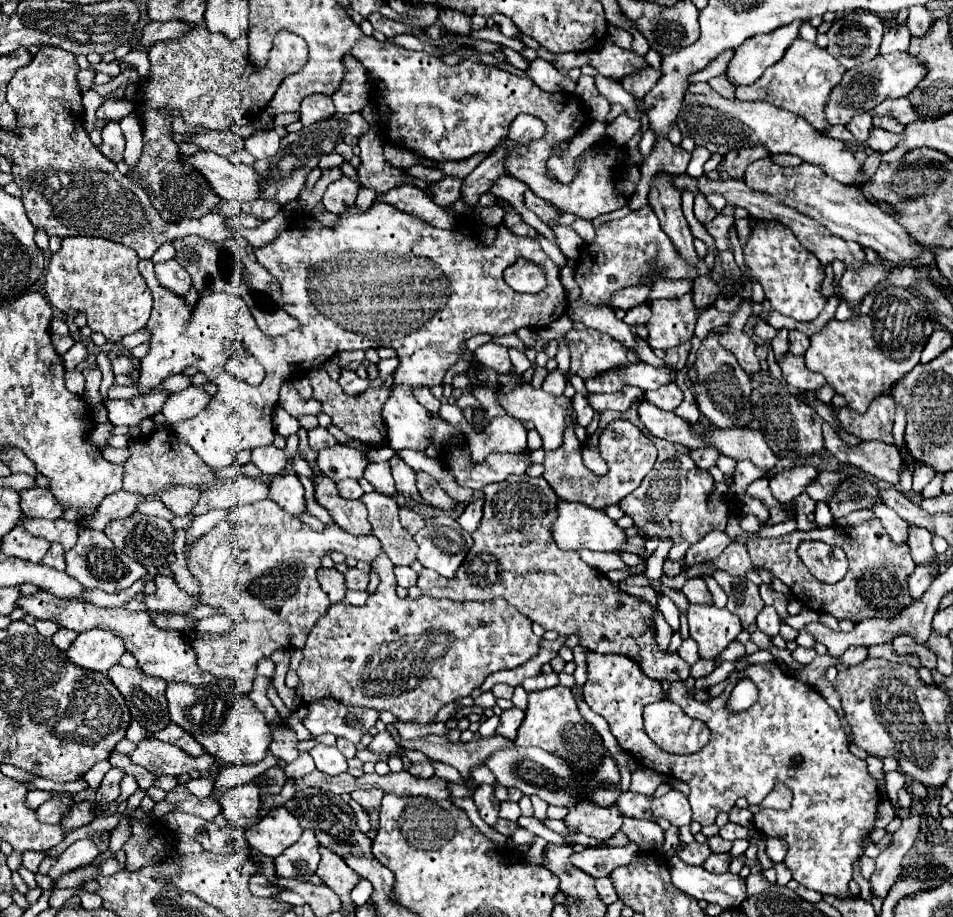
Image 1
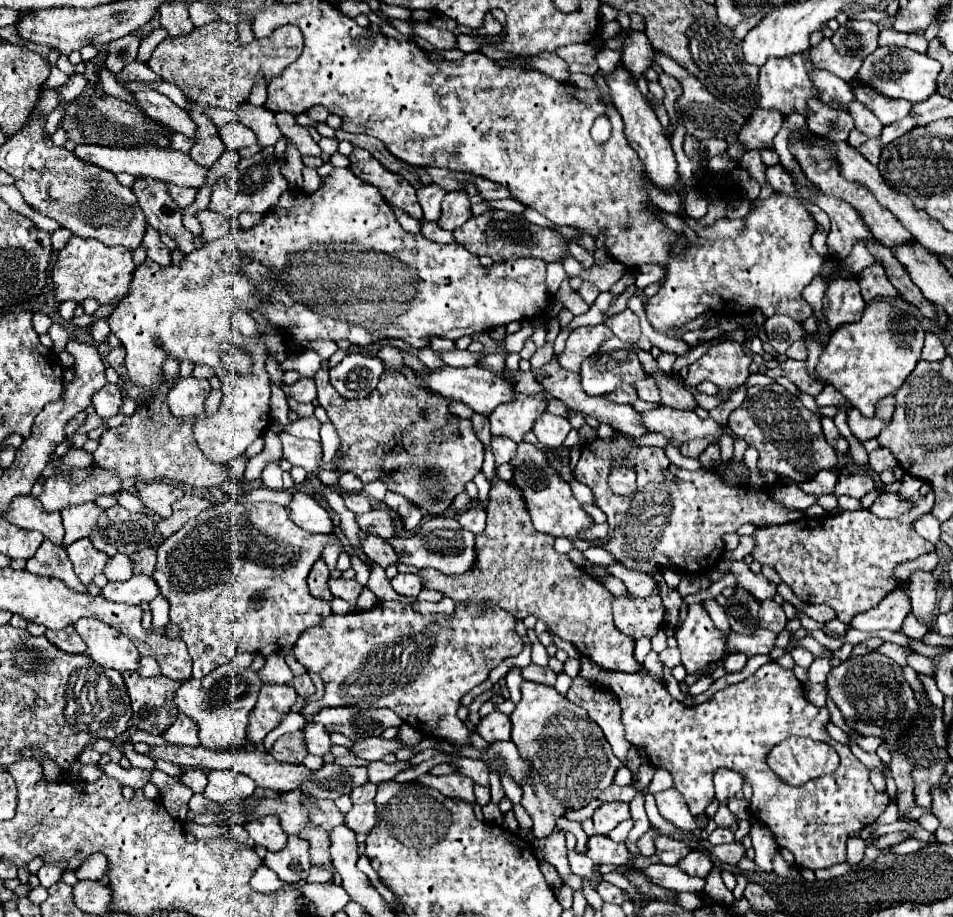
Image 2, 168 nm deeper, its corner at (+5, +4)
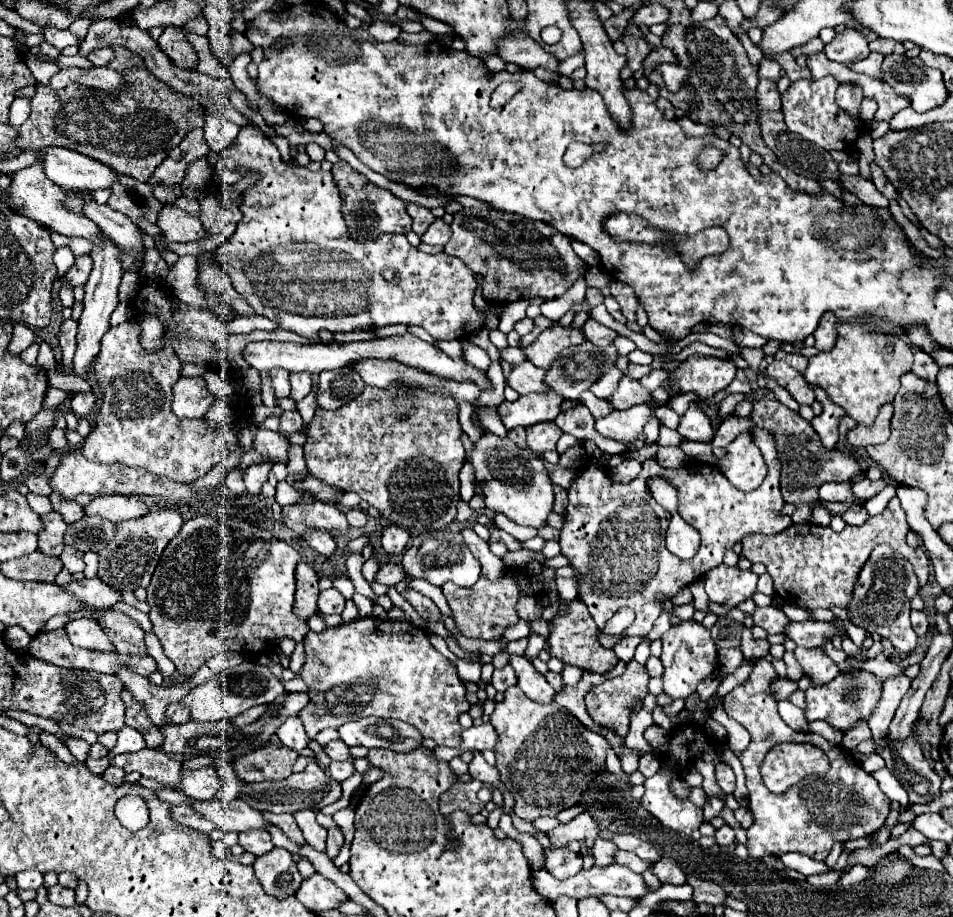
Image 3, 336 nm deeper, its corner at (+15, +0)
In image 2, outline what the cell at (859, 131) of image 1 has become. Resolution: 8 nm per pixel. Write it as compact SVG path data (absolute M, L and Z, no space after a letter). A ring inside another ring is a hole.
M812 68L810 72L814 72L814 74L810 74L810 78L822 96L820 100L830 100L830 96L838 96L838 100L842 100L842 106L848 106L848 102L854 100L850 86L844 80L840 80L838 76L834 76L832 72L826 72L820 68L816 68L816 70Z

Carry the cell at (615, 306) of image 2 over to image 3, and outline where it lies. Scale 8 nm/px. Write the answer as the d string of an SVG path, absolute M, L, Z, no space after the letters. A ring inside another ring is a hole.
M508 346L508 350L500 352L500 356L502 356L502 360L506 360L510 364L520 364L522 360L528 360L520 348L510 348L510 346Z

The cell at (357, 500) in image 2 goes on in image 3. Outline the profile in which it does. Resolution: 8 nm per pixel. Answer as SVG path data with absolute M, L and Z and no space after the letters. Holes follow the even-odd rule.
M352 508L346 512L346 520L350 526L356 526L356 528L364 528L366 522L368 522L368 514L360 508Z

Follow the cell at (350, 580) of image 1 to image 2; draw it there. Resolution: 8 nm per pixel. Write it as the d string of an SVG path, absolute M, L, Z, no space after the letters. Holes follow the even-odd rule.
M332 578L332 580L328 582L328 586L330 586L330 592L332 592L334 598L342 598L342 600L346 600L346 602L350 602L350 604L354 604L356 598L358 598L358 594L362 592L362 586L360 586L356 580Z

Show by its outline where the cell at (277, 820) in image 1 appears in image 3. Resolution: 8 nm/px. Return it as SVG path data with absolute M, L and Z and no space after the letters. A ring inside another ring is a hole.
M244 830L240 832L238 836L238 844L246 850L246 852L252 852L256 856L262 856L266 854L268 850L274 848L272 840L270 840L270 834L266 830Z

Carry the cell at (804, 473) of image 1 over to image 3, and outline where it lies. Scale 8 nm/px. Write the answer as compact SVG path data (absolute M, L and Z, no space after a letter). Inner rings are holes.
M828 482L828 484L822 484L818 488L818 496L822 500L830 500L830 502L854 502L854 504L864 504L862 500L856 500L856 496L852 494L850 490L850 484L842 482Z

